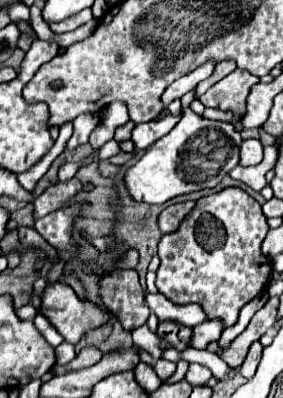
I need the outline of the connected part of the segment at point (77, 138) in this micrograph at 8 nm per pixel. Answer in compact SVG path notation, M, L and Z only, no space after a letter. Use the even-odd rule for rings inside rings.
M82 114L80 118L76 118L76 120L74 120L74 136L70 138L70 142L68 142L66 148L68 148L68 150L74 150L76 146L86 144L90 132L98 126L98 122L100 122L100 118L94 116L94 114Z

